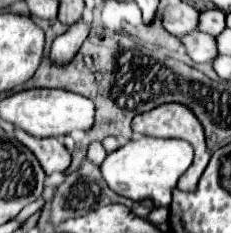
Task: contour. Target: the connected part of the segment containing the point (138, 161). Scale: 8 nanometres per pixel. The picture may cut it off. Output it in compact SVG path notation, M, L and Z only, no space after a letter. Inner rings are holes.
M143 136L139 140L129 140L119 150L107 154L101 164L101 174L111 190L131 200L151 200L155 206L169 206L171 192L179 176L191 166L193 148L185 140L163 140Z

